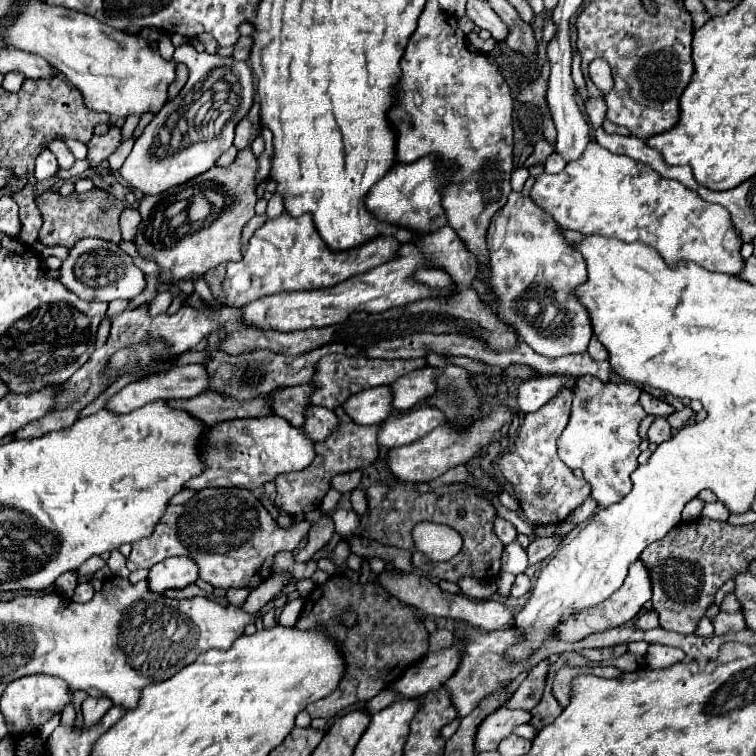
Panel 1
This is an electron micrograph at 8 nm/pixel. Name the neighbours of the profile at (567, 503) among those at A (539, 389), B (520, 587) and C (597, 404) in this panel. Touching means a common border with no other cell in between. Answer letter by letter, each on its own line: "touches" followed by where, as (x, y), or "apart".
A: touches (547, 402)
B: apart
C: touches (561, 433)

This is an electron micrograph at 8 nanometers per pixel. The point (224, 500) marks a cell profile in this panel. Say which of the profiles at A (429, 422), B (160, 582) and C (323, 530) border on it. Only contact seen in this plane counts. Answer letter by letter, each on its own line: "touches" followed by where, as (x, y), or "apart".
A: apart
B: touches (180, 557)
C: touches (309, 524)

